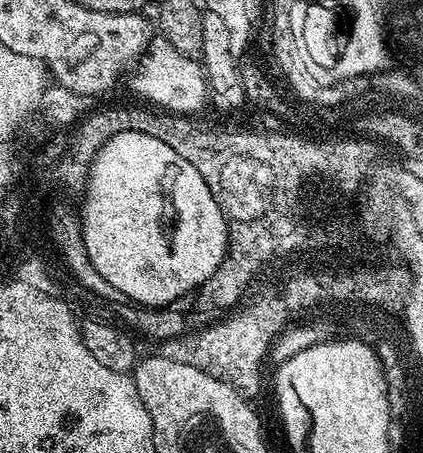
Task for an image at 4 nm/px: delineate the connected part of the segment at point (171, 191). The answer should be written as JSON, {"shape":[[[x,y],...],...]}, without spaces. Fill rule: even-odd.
{"shape":[[[122,132],[109,138],[97,149],[96,156],[92,159],[91,168],[88,171],[86,191],[81,197],[81,221],[85,250],[89,254],[89,260],[93,262],[93,266],[97,270],[97,274],[101,274],[101,278],[105,278],[105,282],[109,282],[109,286],[117,289],[120,297],[126,298],[128,296],[131,299],[128,301],[139,306],[162,308],[174,305],[186,292],[187,295],[194,293],[195,289],[201,287],[205,281],[210,280],[217,270],[217,266],[221,266],[223,257],[227,254],[229,243],[227,219],[221,214],[209,186],[205,186],[205,178],[201,178],[201,174],[197,174],[197,166],[193,166],[193,162],[185,162],[185,158],[181,158],[181,154],[177,154],[177,150],[172,150],[169,146],[165,146],[165,142],[161,142],[161,138],[153,138],[149,134]]]}

